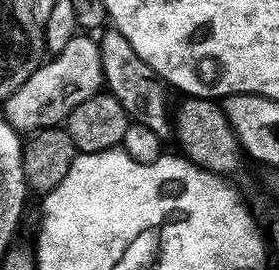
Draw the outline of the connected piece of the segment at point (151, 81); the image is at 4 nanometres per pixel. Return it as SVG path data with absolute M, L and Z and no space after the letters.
M107 29L102 31L103 38L98 39L106 89L118 100L121 108L125 108L131 122L145 124L145 128L157 132L159 138L170 139L173 134L173 102L171 106L167 83L156 70L145 64L145 60L141 60L141 56L137 56L133 44L129 44L129 40L125 40L119 30Z

